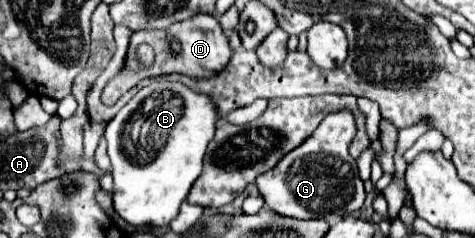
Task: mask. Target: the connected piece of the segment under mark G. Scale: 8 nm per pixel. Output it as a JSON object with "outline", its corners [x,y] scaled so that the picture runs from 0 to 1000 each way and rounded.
{"outline":[[[714,466],[684,492],[638,609],[604,643],[579,710],[541,744],[537,777],[566,878],[621,920],[672,920],[693,895],[735,903],[760,878],[768,845],[764,761],[752,727],[752,685],[735,651],[735,609],[747,584],[752,534],[739,466]]]}

